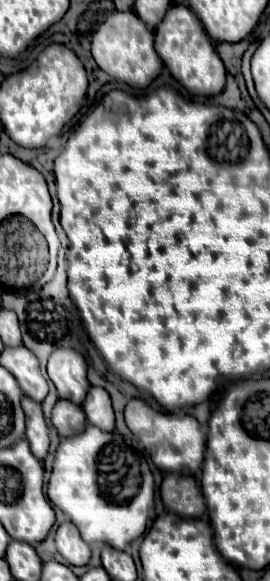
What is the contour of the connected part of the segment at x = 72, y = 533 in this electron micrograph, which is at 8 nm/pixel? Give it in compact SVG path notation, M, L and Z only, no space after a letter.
M71 521L59 525L55 533L55 545L69 565L85 565L91 557L91 551L87 551L89 545L81 539L77 527Z

